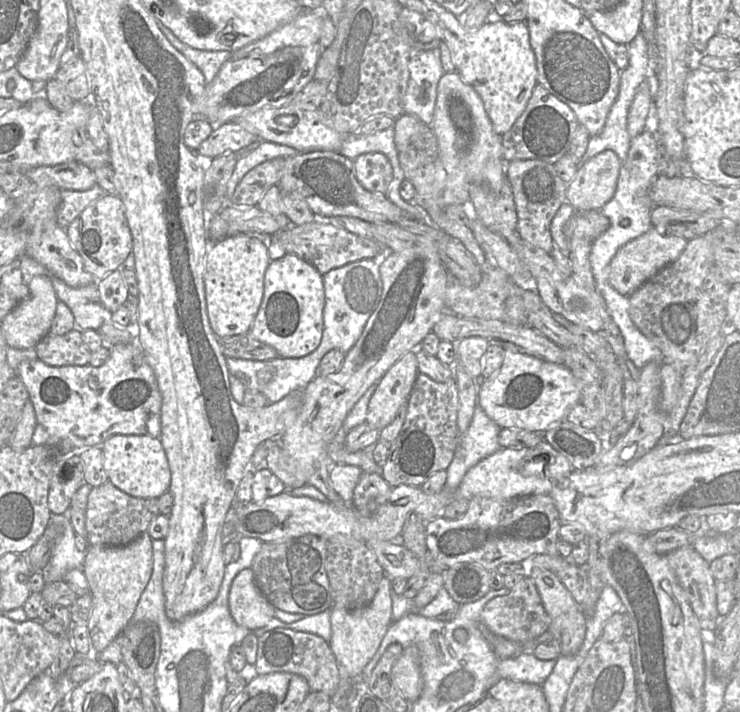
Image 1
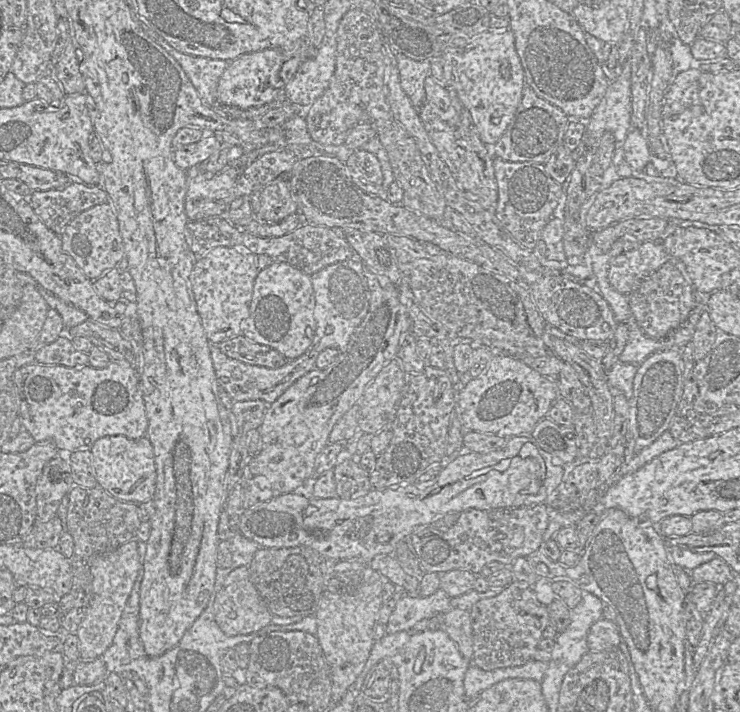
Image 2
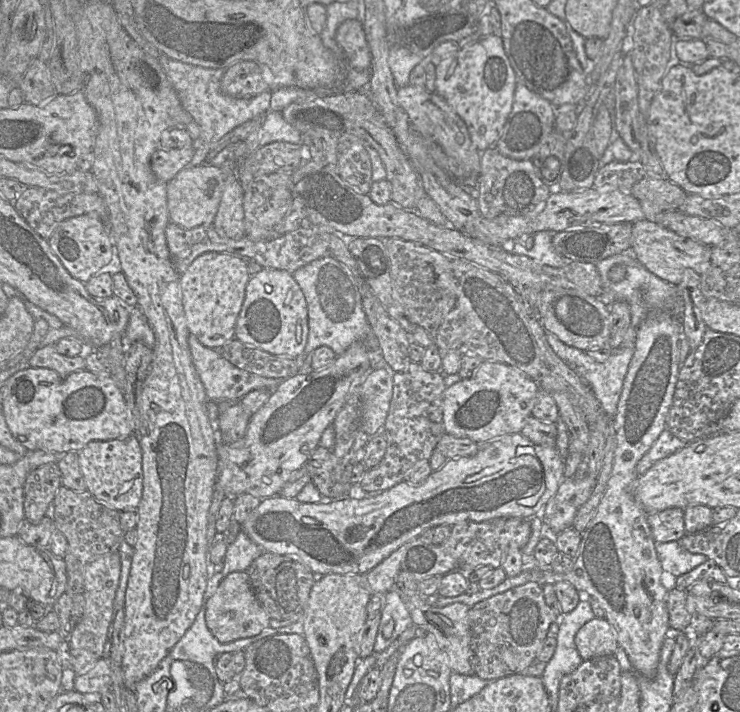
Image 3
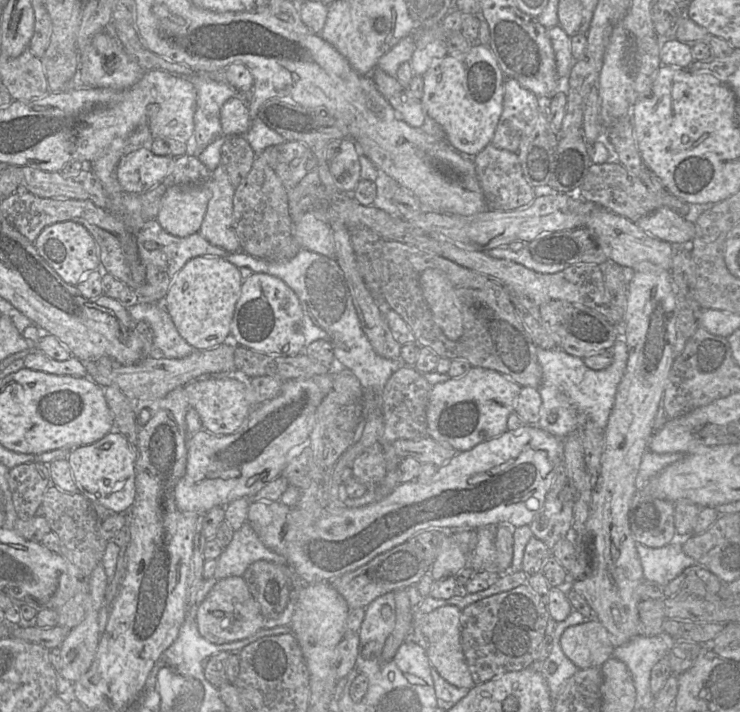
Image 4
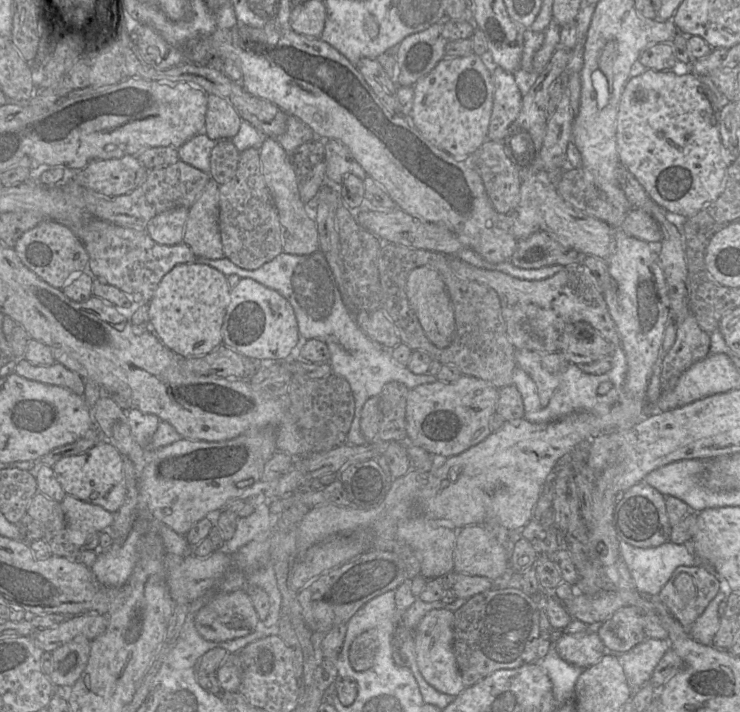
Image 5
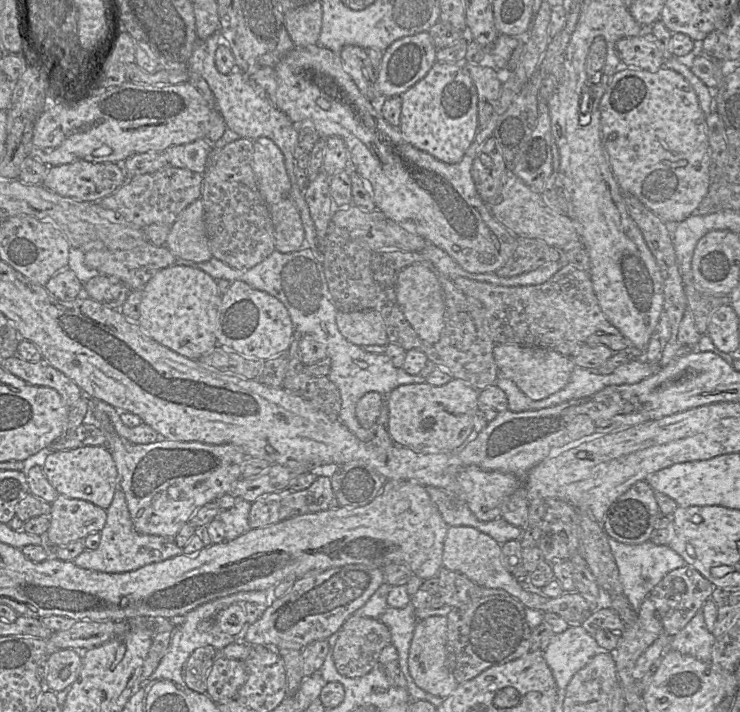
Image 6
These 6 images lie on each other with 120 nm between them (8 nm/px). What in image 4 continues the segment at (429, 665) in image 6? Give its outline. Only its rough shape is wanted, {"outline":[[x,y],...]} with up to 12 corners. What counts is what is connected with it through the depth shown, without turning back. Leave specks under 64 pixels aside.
{"outline":[[461,611],[415,612],[432,669],[453,686],[473,682],[461,646]]}

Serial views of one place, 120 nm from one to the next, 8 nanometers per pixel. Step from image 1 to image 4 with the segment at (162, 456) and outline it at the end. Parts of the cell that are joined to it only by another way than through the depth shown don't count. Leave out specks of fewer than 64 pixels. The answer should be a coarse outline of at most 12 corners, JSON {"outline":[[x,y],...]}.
{"outline":[[113,430],[66,459],[78,493],[112,513],[135,499],[136,447]]}

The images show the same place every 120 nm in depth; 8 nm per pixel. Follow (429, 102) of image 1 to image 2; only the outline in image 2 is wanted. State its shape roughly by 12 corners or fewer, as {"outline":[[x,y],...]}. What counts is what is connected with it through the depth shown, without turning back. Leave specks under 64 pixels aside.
{"outline":[[395,55],[400,85],[418,109],[426,101],[430,60]]}

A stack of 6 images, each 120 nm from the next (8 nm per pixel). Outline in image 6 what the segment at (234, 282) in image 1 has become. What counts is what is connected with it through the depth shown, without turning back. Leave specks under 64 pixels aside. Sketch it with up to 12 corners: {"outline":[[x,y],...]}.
{"outline":[[187,266],[142,288],[138,325],[198,360],[216,345],[222,295]]}

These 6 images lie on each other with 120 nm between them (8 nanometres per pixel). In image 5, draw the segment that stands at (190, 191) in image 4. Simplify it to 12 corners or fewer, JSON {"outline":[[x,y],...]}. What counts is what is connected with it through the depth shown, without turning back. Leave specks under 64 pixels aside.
{"outline":[[189,208],[156,215],[145,227],[158,244],[183,241]]}

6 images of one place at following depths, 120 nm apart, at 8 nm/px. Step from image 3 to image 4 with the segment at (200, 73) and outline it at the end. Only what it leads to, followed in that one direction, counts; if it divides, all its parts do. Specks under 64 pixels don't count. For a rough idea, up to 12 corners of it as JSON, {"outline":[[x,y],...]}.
{"outline":[[204,74],[187,77],[198,91],[187,155],[221,135],[220,110],[230,98],[248,106],[250,92]]}

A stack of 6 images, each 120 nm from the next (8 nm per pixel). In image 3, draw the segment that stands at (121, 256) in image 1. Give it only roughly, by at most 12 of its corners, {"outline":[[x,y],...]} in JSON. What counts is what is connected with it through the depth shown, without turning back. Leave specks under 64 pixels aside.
{"outline":[[95,214],[61,222],[48,244],[83,283],[115,258]]}

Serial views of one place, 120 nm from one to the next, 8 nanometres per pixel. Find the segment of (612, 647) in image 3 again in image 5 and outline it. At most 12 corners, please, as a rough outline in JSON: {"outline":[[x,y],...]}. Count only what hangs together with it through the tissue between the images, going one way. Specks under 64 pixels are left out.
{"outline":[[596,628],[562,635],[560,657],[581,668],[607,652]]}

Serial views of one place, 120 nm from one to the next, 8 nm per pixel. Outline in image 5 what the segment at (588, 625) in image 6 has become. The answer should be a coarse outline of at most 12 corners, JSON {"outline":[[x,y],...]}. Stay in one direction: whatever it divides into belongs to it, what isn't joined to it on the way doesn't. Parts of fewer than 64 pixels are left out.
{"outline":[[617,610],[594,628],[606,650],[627,652],[647,638],[641,612]]}

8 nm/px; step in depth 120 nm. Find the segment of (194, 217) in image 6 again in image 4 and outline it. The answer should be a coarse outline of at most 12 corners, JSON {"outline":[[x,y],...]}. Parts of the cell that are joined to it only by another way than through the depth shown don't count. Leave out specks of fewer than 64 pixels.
{"outline":[[223,166],[208,181],[211,198],[199,234],[233,253],[233,196]]}

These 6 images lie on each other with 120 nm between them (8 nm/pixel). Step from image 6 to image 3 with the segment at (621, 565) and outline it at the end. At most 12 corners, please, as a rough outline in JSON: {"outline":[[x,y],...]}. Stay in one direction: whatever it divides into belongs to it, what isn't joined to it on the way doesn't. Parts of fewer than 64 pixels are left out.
{"outline":[[680,541],[656,542],[663,571],[675,577],[708,560]]}

